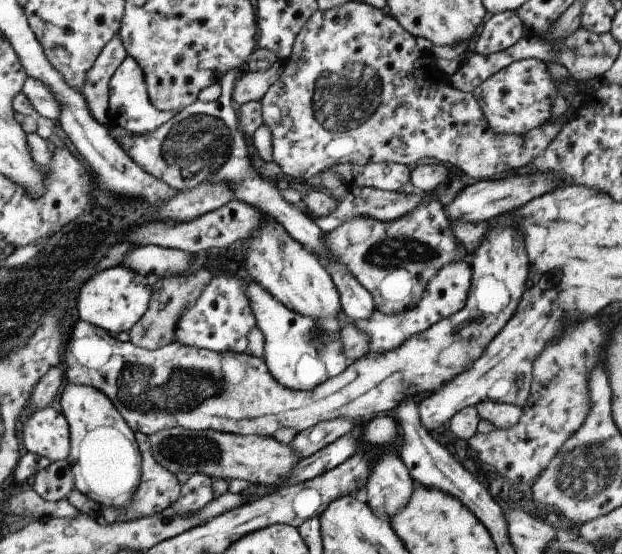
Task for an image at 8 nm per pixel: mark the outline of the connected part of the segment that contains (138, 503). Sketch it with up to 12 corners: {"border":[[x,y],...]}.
{"border":[[134,433],[140,479],[122,507],[99,505],[101,522],[161,513],[180,493],[175,475],[157,464],[150,442]]}

